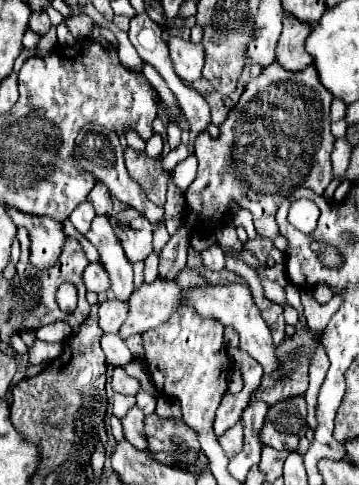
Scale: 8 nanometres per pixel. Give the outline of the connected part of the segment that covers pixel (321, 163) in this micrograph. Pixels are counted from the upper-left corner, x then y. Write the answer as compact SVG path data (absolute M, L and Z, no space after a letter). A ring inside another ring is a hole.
M274 61L274 63L268 65L268 67L264 67L262 73L254 79L254 83L248 83L248 87L246 87L246 91L242 93L238 105L230 111L228 119L220 125L220 131L222 131L220 137L218 137L218 139L210 139L210 135L204 131L204 133L200 133L200 135L196 137L196 141L194 141L194 155L196 155L196 159L198 159L198 173L196 173L196 179L192 181L192 185L188 187L188 191L186 191L186 205L188 205L188 217L186 217L186 221L188 221L188 225L198 227L198 229L194 229L196 233L212 233L212 231L216 231L216 229L220 229L222 225L228 223L230 201L236 201L240 207L244 207L244 209L248 209L248 211L252 213L252 217L254 217L254 227L256 227L258 235L268 237L268 239L274 239L274 237L278 235L278 231L276 231L276 221L274 221L274 217L276 217L276 207L278 207L294 189L298 189L298 187L308 187L308 189L312 189L314 193L322 195L324 189L328 187L328 183L334 179L334 175L332 175L332 163L330 163L330 153L332 153L332 147L334 147L334 135L330 133L330 103L332 103L332 95L328 95L328 91L324 91L324 87L322 87L322 83L320 83L320 79L318 79L318 75L316 75L316 67L314 67L314 65L308 65L306 69L296 71L296 73L286 71L278 61Z

